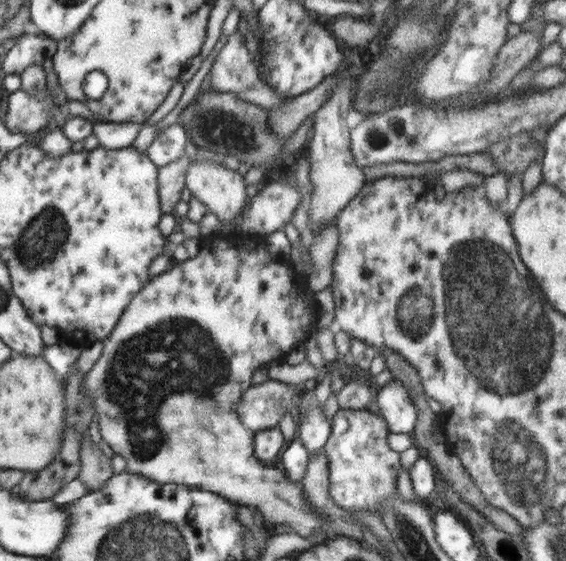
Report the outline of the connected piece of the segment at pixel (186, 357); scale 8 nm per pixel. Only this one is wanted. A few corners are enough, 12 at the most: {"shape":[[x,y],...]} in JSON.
{"shape":[[206,246],[84,375],[125,472],[306,538],[302,482],[236,414],[307,340],[288,268]]}

